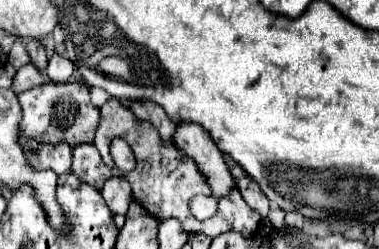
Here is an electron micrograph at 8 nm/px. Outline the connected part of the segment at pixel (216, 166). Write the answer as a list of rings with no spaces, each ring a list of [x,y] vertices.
[[[178,125],[176,127],[176,147],[184,151],[200,169],[212,195],[228,195],[236,189],[236,181],[228,171],[224,155],[216,149],[214,141],[200,129],[200,125]]]

